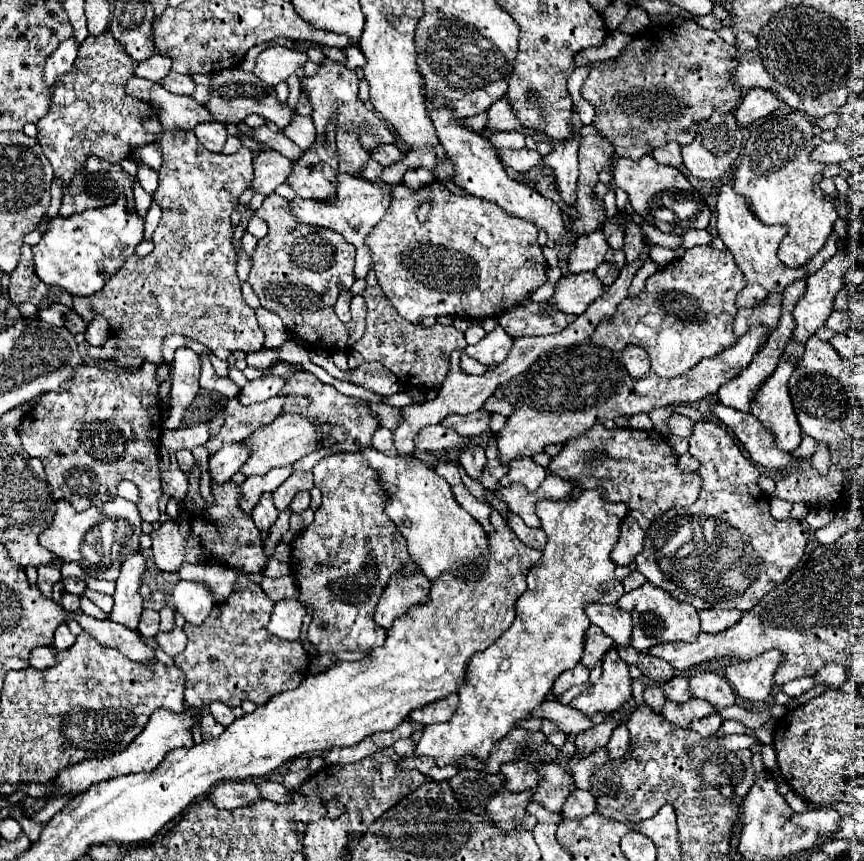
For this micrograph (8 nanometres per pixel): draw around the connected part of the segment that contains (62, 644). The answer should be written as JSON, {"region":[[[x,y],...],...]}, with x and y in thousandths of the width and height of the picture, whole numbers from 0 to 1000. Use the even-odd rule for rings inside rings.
{"region":[[[71,725],[66,732],[64,732],[64,743],[61,743],[61,750],[66,755],[78,755],[87,748],[87,739],[82,736],[82,732],[78,729],[78,725]]]}

